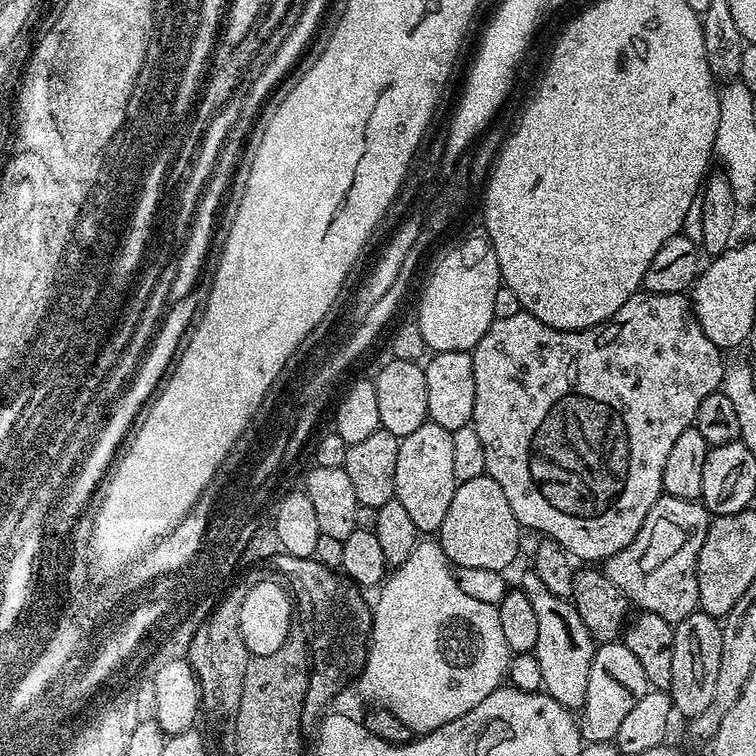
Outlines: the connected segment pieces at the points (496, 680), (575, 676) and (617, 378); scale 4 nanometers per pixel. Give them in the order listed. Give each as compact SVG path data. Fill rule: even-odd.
M424 538L417 542L410 554L410 558L406 558L406 562L397 565L393 572L396 573L393 576L391 573L379 585L378 593L380 592L380 597L374 600L372 639L368 646L368 663L364 666L363 673L358 680L358 685L360 684L361 690L372 699L371 703L373 705L393 712L399 720L406 722L406 726L412 733L423 734L433 732L442 726L446 726L446 722L454 722L454 718L462 718L462 714L474 710L474 706L478 706L478 702L482 702L482 698L486 698L493 690L501 687L508 670L510 653L506 646L506 637L502 634L502 622L498 622L497 605L478 602L478 598L470 598L470 594L465 594L462 591L462 586L458 586L456 581L453 565L449 564L442 546L435 539Z
M528 570L518 584L519 591L530 598L530 606L538 617L538 642L535 655L542 672L543 691L554 702L569 710L583 709L586 702L586 686L590 682L590 662L598 647L590 630L578 618L578 610L571 599L556 597L543 585L535 572Z
M635 292L621 306L618 314L614 314L606 322L595 324L593 328L583 328L577 332L546 326L546 322L534 318L526 311L515 311L509 316L497 315L470 353L474 366L474 414L470 426L478 434L478 439L486 450L485 473L494 478L498 486L502 486L506 502L510 502L510 510L514 510L514 518L518 518L521 529L533 528L534 531L541 532L541 537L560 545L568 556L584 560L580 562L609 560L614 554L626 550L630 542L634 542L646 514L650 514L650 506L654 506L654 502L664 492L666 458L670 458L674 442L682 438L686 429L695 425L702 398L706 398L706 394L714 394L723 385L726 360L720 357L723 356L722 349L714 346L710 338L706 338L698 318L692 315L689 297L683 292Z

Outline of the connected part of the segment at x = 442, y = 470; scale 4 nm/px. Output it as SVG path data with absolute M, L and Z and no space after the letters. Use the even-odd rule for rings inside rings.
M425 422L414 434L400 437L398 467L394 470L395 500L402 502L406 514L414 521L417 533L436 534L446 518L450 498L454 498L454 438L453 432L431 422Z

